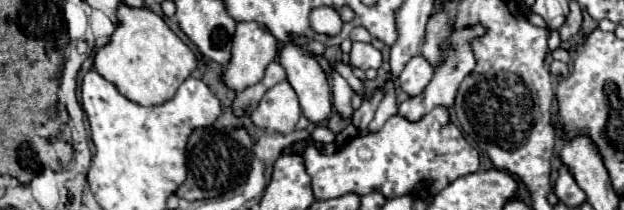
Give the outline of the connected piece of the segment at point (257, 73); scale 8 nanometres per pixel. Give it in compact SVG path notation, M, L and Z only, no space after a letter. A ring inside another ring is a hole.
M239 22L233 38L233 56L223 70L223 84L235 92L245 90L247 86L257 84L263 78L263 72L269 62L277 56L277 40L269 34L269 30L257 22Z

